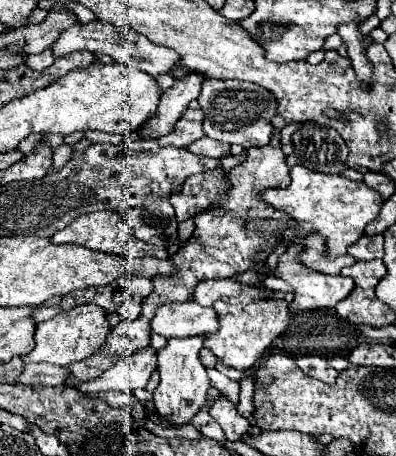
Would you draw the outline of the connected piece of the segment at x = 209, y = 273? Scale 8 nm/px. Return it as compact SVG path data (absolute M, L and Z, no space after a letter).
M279 131L273 133L271 141L263 147L251 147L245 151L245 161L235 165L231 171L227 171L225 181L229 183L229 191L225 195L225 203L221 207L213 207L209 211L203 211L195 217L195 231L187 239L187 243L169 257L169 261L177 267L173 275L155 275L153 277L153 293L143 299L143 309L141 315L133 321L121 321L119 327L115 327L107 343L101 347L101 351L109 355L131 355L143 347L149 345L149 335L151 327L149 321L155 315L155 309L163 303L173 303L173 301L189 301L193 295L193 289L199 281L203 279L223 279L223 277L233 277L237 273L247 271L253 261L263 261L267 255L273 251L273 247L279 243L273 235L263 235L257 231L247 231L243 227L245 219L255 219L255 217L273 217L273 219L289 219L283 213L275 211L271 205L263 203L259 193L269 187L287 187L291 183L289 179L289 167L285 163L285 155L279 147Z

